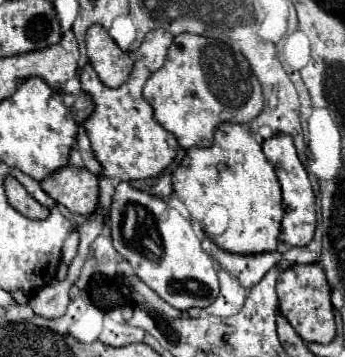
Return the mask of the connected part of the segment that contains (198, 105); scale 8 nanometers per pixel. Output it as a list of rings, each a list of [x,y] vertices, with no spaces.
[[[180,34],[174,38],[172,46],[168,48],[168,58],[160,70],[156,70],[142,90],[142,96],[146,102],[154,108],[154,118],[160,126],[164,126],[168,132],[172,132],[178,140],[178,144],[188,150],[194,146],[208,148],[212,146],[214,130],[222,122],[234,122],[234,124],[248,124],[254,120],[262,108],[262,90],[258,78],[252,74],[248,60],[242,54],[236,54],[228,44],[216,40],[216,38],[204,38],[196,34]]]

